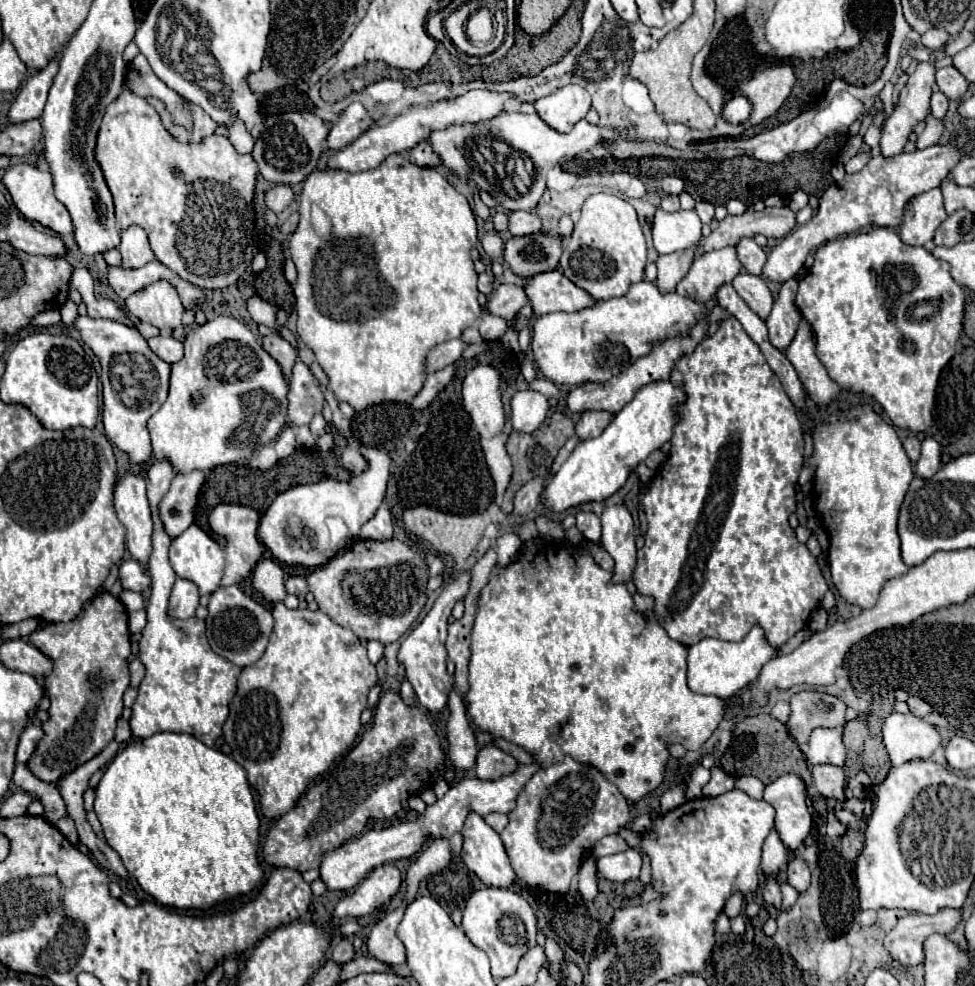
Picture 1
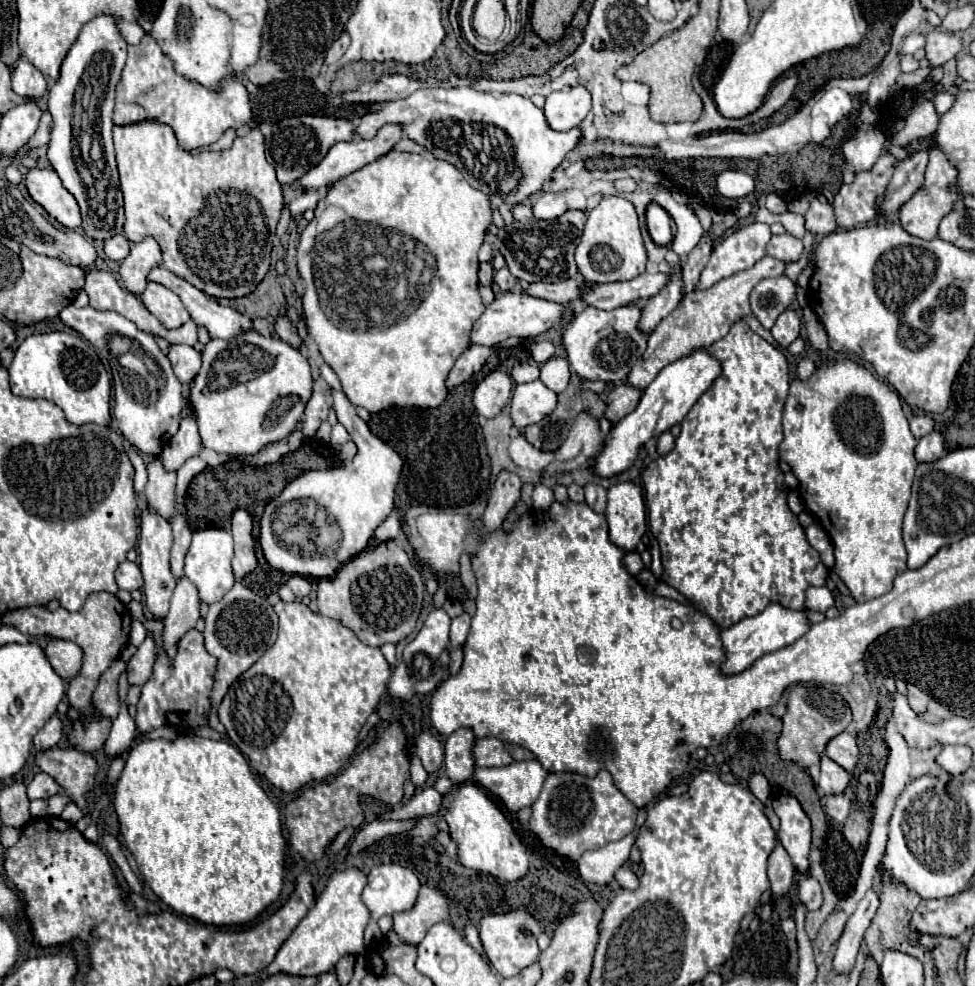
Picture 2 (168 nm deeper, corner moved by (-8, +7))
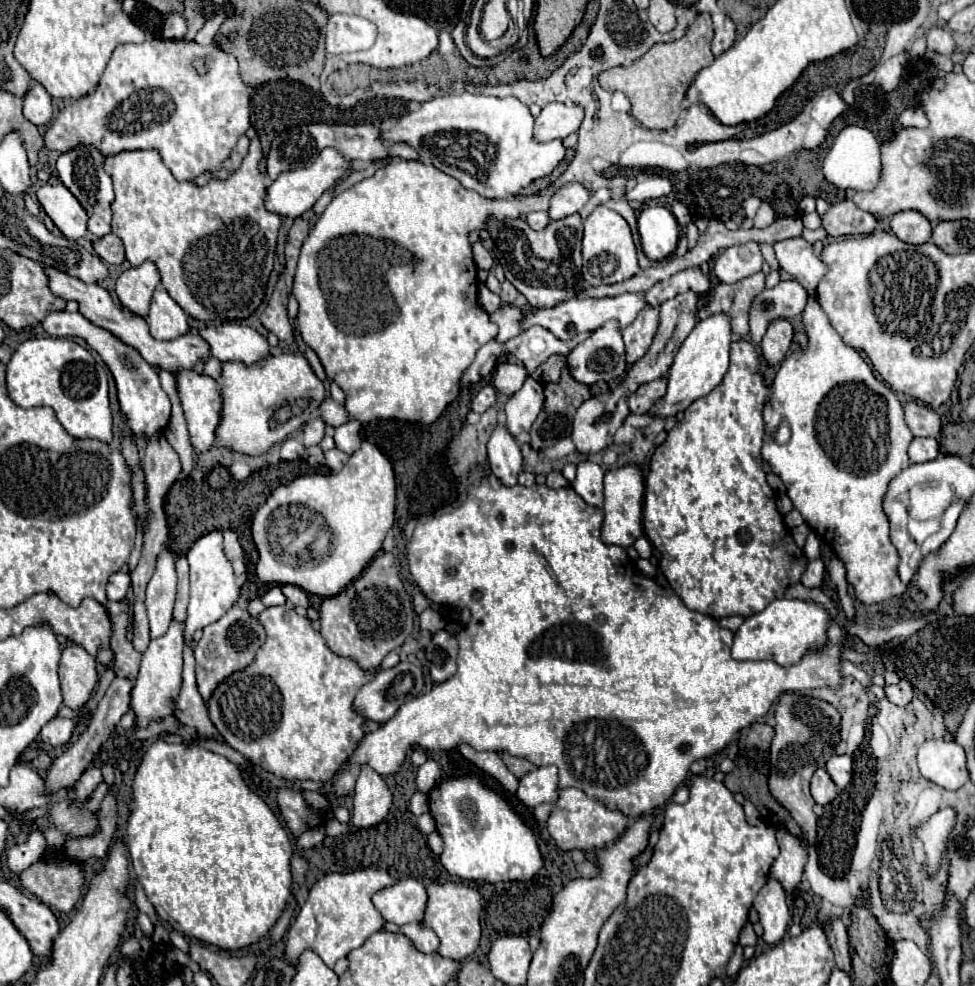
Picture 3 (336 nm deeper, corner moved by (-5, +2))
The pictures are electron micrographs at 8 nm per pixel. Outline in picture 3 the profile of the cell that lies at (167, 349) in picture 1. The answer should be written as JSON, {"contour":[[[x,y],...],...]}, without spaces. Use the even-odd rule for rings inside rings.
{"contour":[[[194,370],[180,372],[176,376],[176,384],[178,384],[180,402],[182,402],[182,408],[186,414],[192,446],[196,452],[206,452],[216,442],[216,428],[218,428],[218,422],[222,416],[222,386],[218,386],[218,382],[214,378],[196,374]]]}

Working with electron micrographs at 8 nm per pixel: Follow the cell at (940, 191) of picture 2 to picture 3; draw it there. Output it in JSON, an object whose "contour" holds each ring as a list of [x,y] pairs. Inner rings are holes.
{"contour":[[[914,210],[908,212],[898,212],[890,218],[890,228],[892,232],[908,244],[924,244],[930,240],[932,234],[932,224]]]}

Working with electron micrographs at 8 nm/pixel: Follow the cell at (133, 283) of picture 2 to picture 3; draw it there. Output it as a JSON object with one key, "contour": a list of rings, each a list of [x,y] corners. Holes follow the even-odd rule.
{"contour":[[[146,260],[142,266],[128,268],[126,272],[120,274],[116,282],[116,294],[120,304],[128,312],[146,318],[154,288],[158,284],[160,284],[160,274],[156,266],[150,260]]]}

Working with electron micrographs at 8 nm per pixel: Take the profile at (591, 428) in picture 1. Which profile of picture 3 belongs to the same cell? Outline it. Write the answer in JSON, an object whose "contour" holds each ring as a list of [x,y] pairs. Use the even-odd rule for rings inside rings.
{"contour":[[[658,378],[654,382],[642,384],[636,390],[636,394],[628,400],[630,412],[632,414],[644,414],[644,412],[648,412],[654,406],[654,402],[658,402],[658,398],[662,398],[662,394],[666,394],[666,378]]]}

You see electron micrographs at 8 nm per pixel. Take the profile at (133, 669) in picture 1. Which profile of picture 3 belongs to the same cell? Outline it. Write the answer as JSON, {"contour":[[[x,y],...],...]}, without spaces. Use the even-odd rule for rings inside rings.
{"contour":[[[120,612],[116,616],[110,618],[112,622],[112,638],[110,638],[110,648],[114,652],[114,674],[122,676],[122,678],[130,678],[136,680],[138,668],[140,668],[140,658],[142,654],[138,654],[132,644],[126,640],[126,628],[130,624],[130,616],[126,612]]]}

